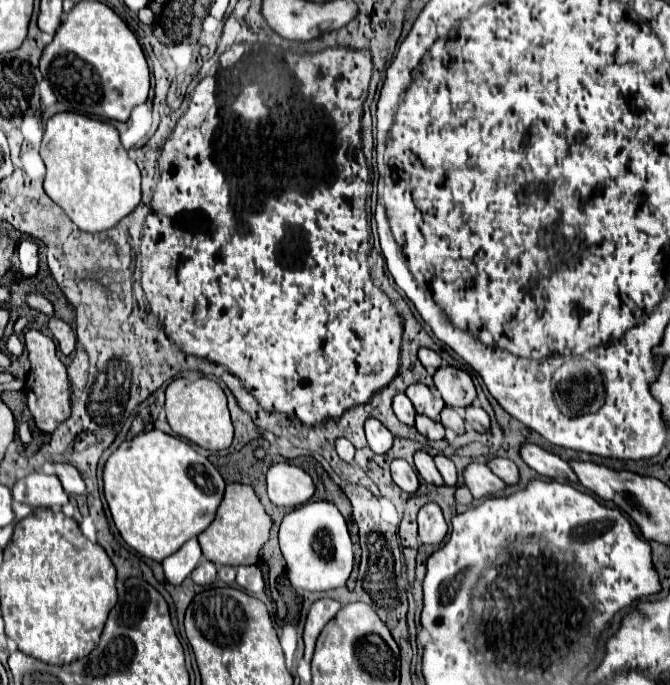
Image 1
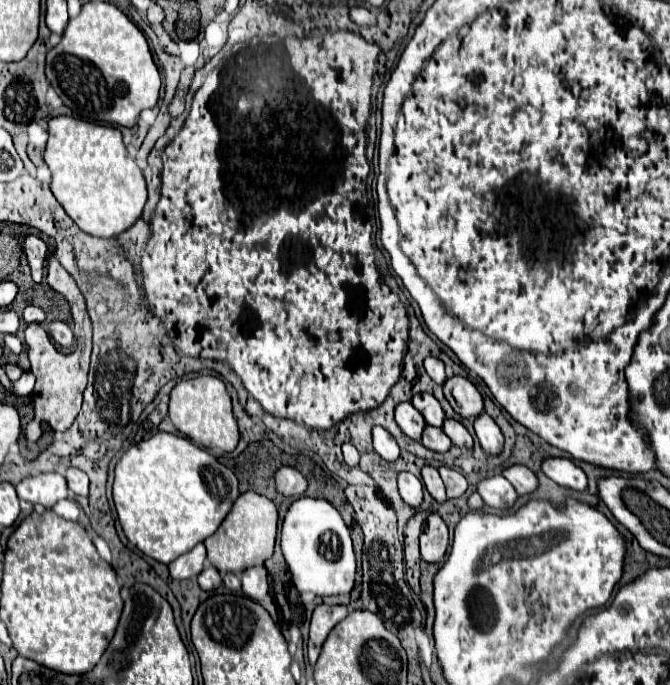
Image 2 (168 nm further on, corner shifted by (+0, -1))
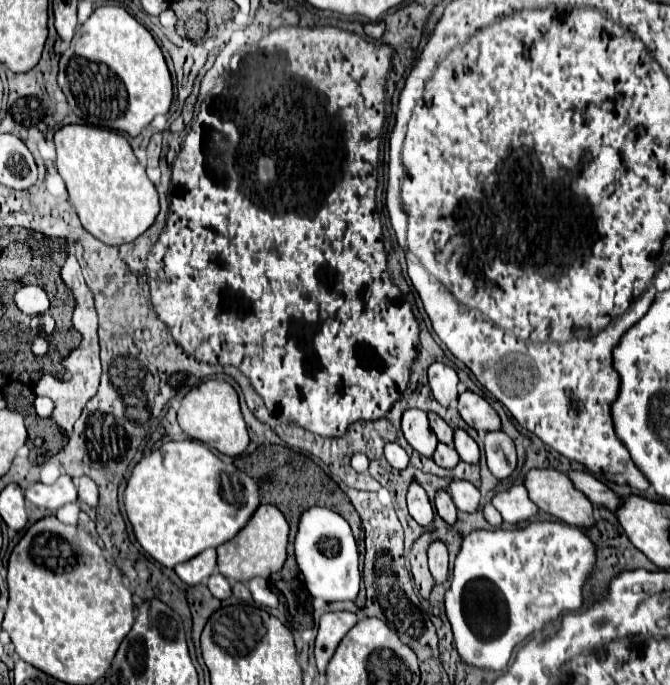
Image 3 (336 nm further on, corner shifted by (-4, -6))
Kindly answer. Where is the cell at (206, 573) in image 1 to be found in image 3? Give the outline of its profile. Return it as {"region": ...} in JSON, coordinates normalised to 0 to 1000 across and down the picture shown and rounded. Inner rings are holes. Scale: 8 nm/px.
{"region":[[[318,835],[318,838],[315,838],[309,855],[312,855],[315,867],[318,867],[321,873],[327,873],[327,876],[336,876],[336,873],[345,870],[345,853],[342,853],[342,847],[339,847],[333,838],[327,838],[327,835]]]}

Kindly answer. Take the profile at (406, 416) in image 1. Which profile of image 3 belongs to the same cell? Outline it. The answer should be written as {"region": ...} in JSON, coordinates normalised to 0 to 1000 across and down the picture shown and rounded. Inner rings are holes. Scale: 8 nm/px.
{"region":[[[613,596],[604,599],[601,613],[599,613],[599,625],[601,625],[601,636],[604,642],[631,666],[646,666],[646,657],[652,651],[652,636],[646,634],[640,616],[637,616],[637,604],[625,596]]]}

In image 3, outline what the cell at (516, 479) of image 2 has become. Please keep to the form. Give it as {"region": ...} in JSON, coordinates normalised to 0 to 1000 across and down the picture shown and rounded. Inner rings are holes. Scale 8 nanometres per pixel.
{"region":[[[796,683],[787,689],[781,707],[793,733],[799,733],[810,747],[864,771],[885,768],[885,736],[855,712],[846,692]]]}

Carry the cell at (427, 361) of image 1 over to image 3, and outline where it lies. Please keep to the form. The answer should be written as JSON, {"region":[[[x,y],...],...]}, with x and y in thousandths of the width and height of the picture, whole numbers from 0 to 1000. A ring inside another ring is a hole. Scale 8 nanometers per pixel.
{"region":[[[649,528],[640,534],[640,564],[643,564],[649,584],[658,593],[667,596],[673,587],[682,584],[682,575],[685,575],[682,561],[685,561],[682,543],[673,534],[661,528]]]}

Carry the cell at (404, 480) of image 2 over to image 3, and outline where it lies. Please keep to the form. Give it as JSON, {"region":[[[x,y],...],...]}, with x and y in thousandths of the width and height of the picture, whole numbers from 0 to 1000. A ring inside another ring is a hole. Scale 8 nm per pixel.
{"region":[[[613,704],[613,709],[610,709],[607,739],[610,739],[610,750],[613,750],[628,768],[640,768],[640,765],[646,762],[646,739],[643,739],[634,715],[631,715],[622,704]]]}

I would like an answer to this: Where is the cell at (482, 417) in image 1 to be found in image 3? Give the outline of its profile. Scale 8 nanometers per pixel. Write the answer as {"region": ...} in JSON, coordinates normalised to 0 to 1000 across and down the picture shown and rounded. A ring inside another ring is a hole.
{"region":[[[727,631],[724,634],[724,663],[727,663],[727,680],[742,698],[757,698],[769,680],[772,680],[772,663],[766,642],[751,631]]]}

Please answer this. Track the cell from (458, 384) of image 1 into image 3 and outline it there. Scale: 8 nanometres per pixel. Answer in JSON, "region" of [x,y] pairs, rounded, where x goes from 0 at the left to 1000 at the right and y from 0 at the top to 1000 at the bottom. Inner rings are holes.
{"region":[[[694,569],[685,575],[685,590],[682,599],[688,604],[688,610],[709,628],[745,628],[748,625],[748,613],[742,607],[742,601],[709,572]]]}

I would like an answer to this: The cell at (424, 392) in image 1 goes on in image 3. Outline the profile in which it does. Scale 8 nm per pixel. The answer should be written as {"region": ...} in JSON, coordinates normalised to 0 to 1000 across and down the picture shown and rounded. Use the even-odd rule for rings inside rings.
{"region":[[[637,601],[637,610],[640,610],[640,619],[643,619],[649,636],[655,639],[655,645],[664,645],[673,651],[676,648],[676,625],[649,601]]]}

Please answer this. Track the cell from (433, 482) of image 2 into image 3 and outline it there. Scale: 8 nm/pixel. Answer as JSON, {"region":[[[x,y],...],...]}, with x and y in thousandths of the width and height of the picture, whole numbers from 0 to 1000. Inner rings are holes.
{"region":[[[652,715],[652,721],[649,721],[649,742],[652,742],[655,753],[667,765],[676,765],[682,759],[682,742],[679,742],[673,724],[667,721],[667,715]]]}

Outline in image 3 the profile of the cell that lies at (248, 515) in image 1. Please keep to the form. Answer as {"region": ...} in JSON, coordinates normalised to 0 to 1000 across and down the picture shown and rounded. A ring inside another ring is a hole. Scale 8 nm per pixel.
{"region":[[[390,736],[378,756],[354,777],[348,791],[336,791],[336,797],[324,800],[324,829],[336,844],[348,850],[372,850],[381,841],[401,844],[404,838],[416,835],[425,812],[428,812],[428,780],[431,765],[419,745],[407,736]]]}

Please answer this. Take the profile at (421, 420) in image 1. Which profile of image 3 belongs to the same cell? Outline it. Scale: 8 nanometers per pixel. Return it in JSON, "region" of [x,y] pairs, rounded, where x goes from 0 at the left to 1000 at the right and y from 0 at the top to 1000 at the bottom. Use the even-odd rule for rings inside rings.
{"region":[[[655,645],[652,654],[649,654],[649,663],[646,663],[646,672],[661,683],[676,683],[685,674],[685,663],[676,651],[667,651],[667,648]]]}

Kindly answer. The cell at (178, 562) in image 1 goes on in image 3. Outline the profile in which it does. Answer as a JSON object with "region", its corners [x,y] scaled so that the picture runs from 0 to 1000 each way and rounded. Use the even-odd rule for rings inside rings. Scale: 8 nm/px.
{"region":[[[306,803],[306,809],[297,809],[294,815],[288,815],[288,820],[273,820],[261,829],[264,841],[282,853],[282,855],[291,855],[291,853],[300,853],[306,850],[324,829],[321,823],[321,803]]]}

